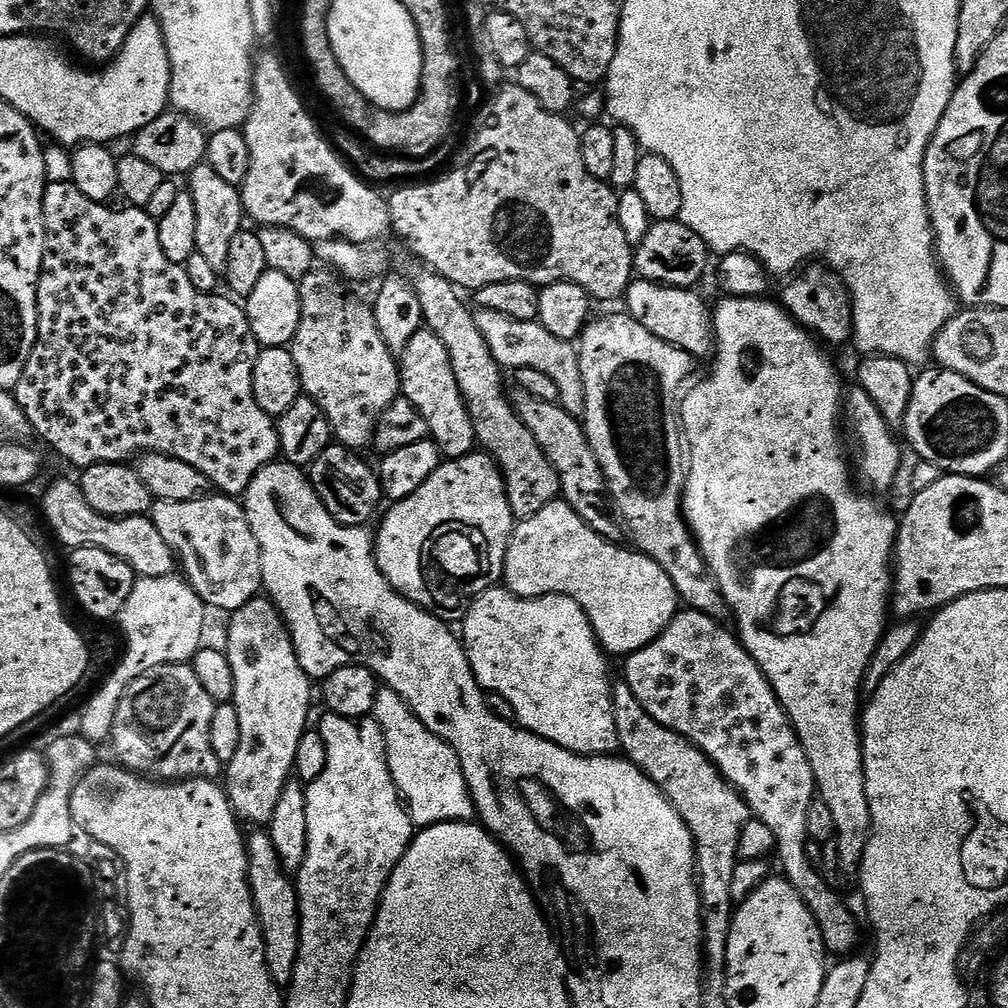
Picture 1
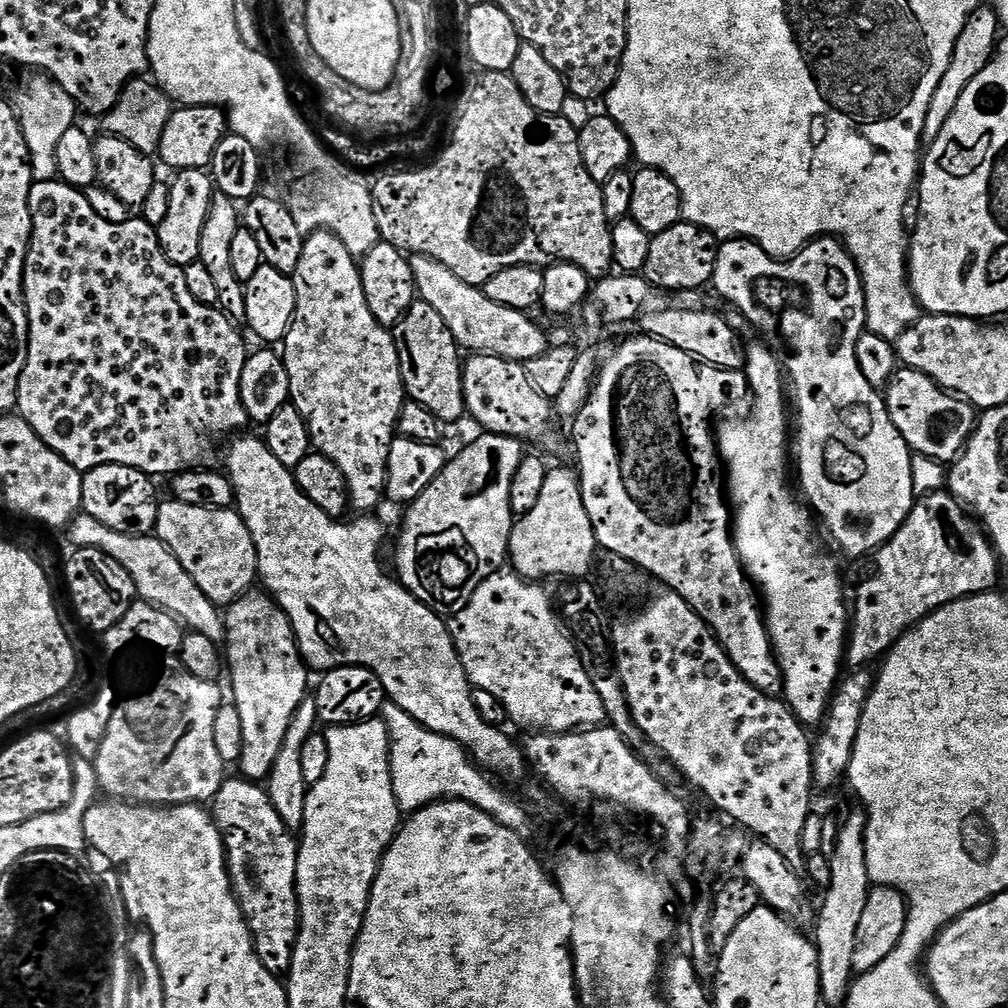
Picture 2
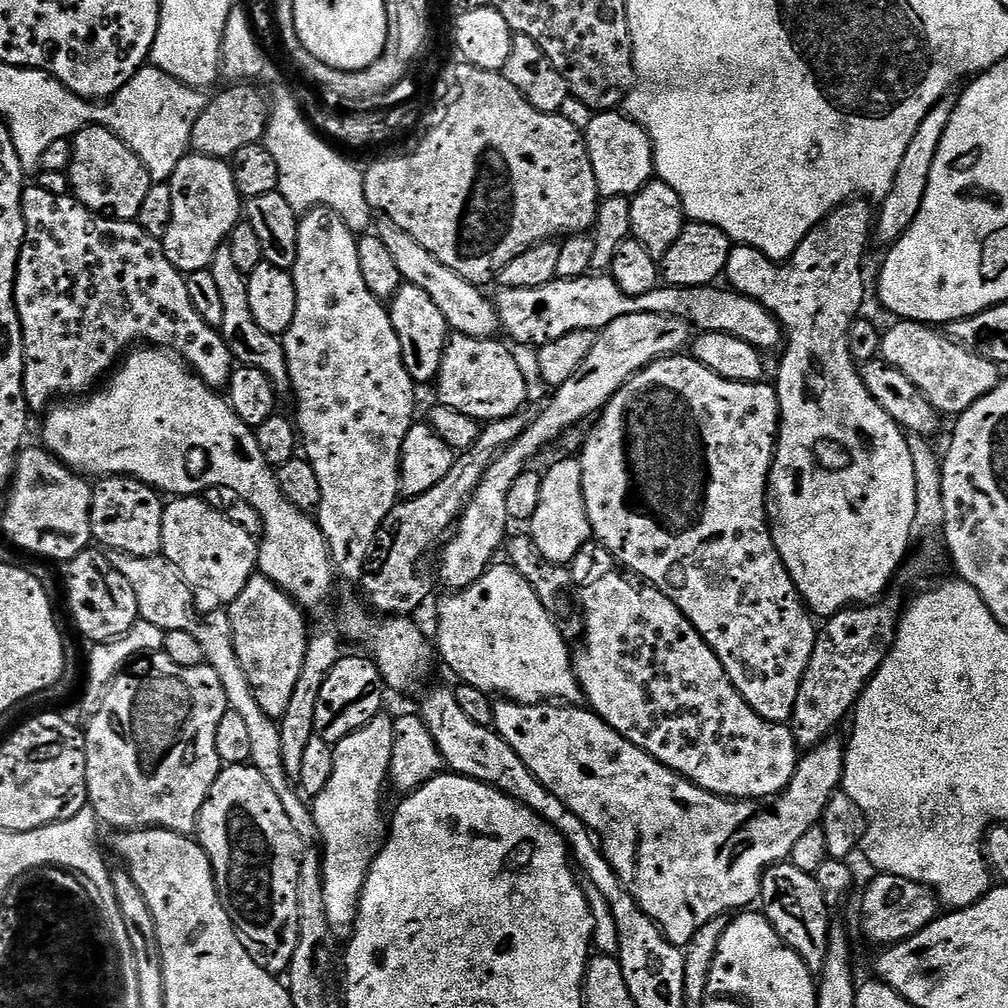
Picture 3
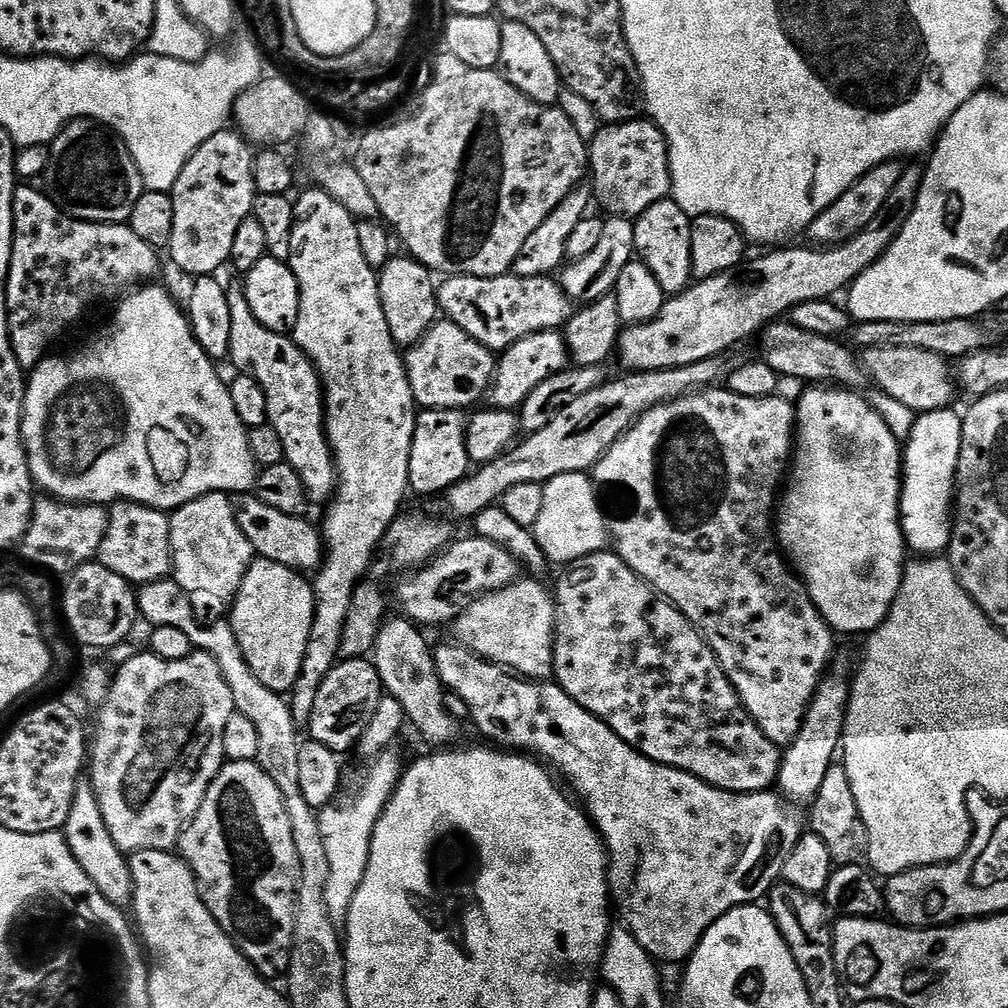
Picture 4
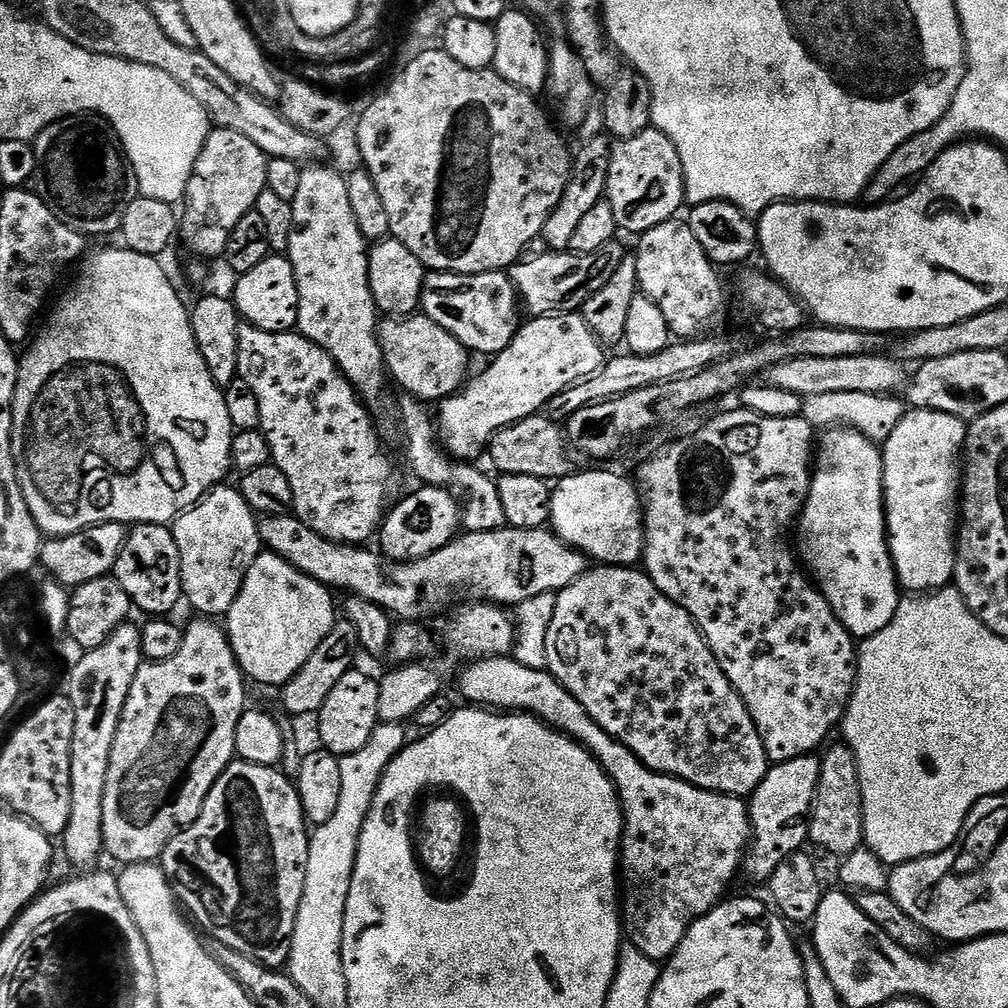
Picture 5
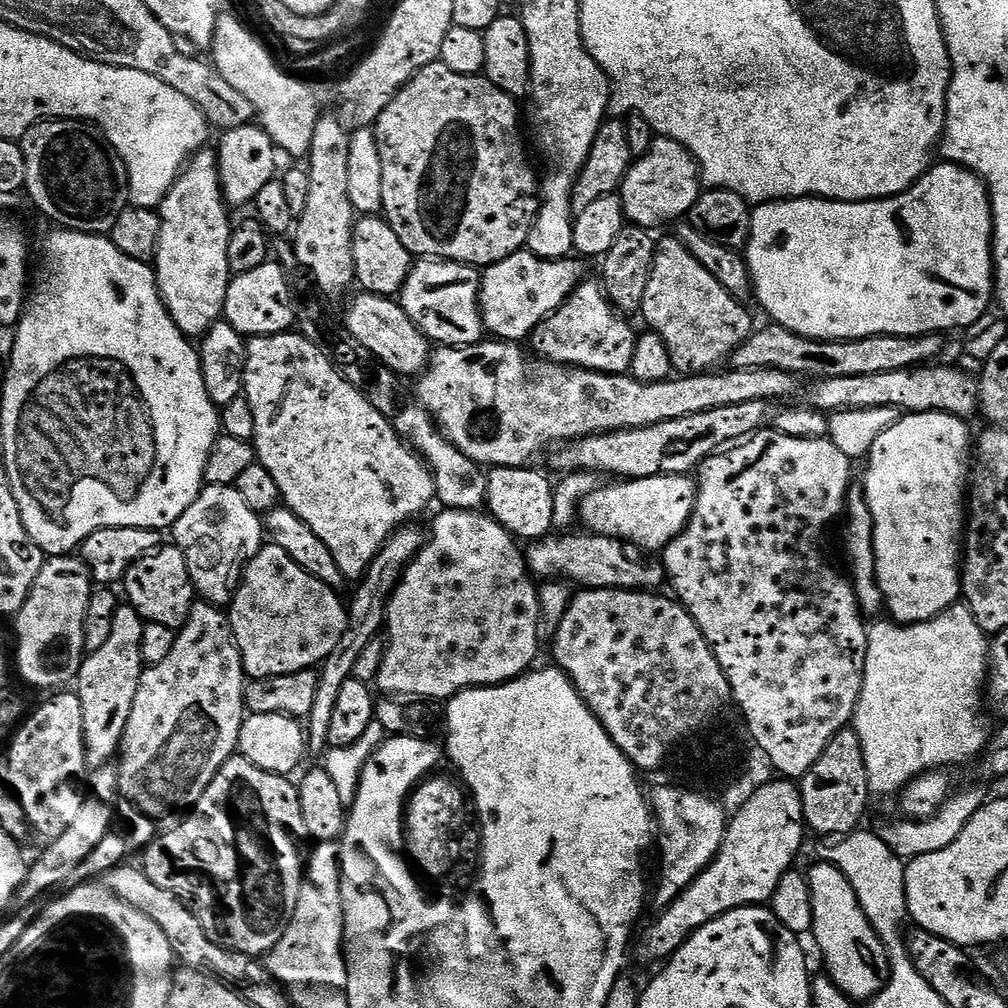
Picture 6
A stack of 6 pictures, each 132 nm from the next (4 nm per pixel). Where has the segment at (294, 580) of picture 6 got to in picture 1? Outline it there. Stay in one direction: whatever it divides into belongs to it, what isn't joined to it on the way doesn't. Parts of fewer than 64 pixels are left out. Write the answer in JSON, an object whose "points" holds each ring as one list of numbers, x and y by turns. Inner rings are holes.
{"points":[[257,598,246,602,246,606,239,608,237,612,231,613,228,624,228,644,226,643,226,651,230,658,230,670,234,670,234,694,231,703,235,704,238,710,238,722,242,726,242,742,238,742,238,754,234,754,234,758,226,766,226,776,228,772,228,784,226,783,226,791,228,800,232,804,232,811,236,813,241,821,256,824,252,826,266,826,270,822,270,818,274,814,274,806,278,804,278,798,285,785,288,784,290,777,293,775,296,767,296,755,298,754,298,742,302,738,302,734,309,727,308,711,312,708,312,687,313,681,302,670,302,666,298,662,298,654,296,647,292,641,292,636,288,633,288,626,284,623,284,617,280,615,275,604,267,598]]}

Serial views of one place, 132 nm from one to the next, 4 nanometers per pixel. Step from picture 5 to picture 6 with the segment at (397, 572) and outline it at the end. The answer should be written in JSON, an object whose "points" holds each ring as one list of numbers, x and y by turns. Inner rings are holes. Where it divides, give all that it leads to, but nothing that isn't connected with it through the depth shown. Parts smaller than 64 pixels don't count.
{"points":[[549,534,529,543,526,548,528,571,544,582,571,582,581,589,617,588,650,592,665,587,664,565,659,559,649,559,640,549,613,536,556,536]]}

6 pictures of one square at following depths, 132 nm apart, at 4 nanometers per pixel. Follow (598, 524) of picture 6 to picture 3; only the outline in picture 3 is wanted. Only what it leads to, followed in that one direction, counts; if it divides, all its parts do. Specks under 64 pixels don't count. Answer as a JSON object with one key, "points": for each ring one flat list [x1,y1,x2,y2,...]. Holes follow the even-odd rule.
{"points":[[579,459,560,460,552,464,548,472,543,473,542,498,538,498,538,510,534,510,534,518,530,522,530,535,538,550,551,564,571,565,572,559,590,540,588,515,584,505,582,490,582,466]]}

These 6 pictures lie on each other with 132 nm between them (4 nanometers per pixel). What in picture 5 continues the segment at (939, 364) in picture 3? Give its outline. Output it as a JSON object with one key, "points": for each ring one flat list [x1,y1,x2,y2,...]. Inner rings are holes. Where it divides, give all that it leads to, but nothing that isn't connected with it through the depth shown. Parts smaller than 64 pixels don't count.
{"points":[[865,354,850,358,794,358,778,366,770,366,762,373,762,380,767,387,790,390,790,394,798,394,801,398,843,391,874,395,896,394,901,391,906,380,904,368,901,361,888,354]]}

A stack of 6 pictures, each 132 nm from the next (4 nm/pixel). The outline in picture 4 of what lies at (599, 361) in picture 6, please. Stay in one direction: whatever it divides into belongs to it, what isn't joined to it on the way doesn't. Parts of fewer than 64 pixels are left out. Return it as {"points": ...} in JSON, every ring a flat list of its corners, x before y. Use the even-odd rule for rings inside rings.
{"points":[[559,331,535,332,499,353,496,361,496,375,492,378,492,386,488,389,487,403,494,408,519,409,520,404,538,386,538,382,546,382,546,378,556,376,569,367,568,347],[426,408,417,415,414,426,414,442,410,442,410,474,408,487,420,496,436,496,447,492,459,480,464,479,470,472,470,461,466,450,466,416,463,411,454,408]]}

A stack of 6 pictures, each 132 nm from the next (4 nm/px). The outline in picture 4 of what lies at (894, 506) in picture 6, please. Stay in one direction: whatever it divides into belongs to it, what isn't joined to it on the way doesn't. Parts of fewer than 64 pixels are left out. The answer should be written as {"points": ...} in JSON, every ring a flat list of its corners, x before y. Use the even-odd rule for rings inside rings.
{"points":[[955,407,939,408,933,412,921,412,915,417,913,429,902,448,902,483,900,485,900,528,904,532,904,542,909,549,916,551,920,558,936,558,947,553,948,543,952,541,952,522,954,519,954,493,956,490,956,471,958,470,958,454,962,450,962,426,964,425,961,413,955,412]]}

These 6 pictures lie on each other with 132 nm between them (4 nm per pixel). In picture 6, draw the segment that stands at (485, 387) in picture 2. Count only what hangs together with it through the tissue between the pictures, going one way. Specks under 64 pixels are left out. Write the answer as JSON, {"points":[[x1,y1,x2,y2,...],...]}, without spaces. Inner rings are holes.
{"points":[[361,291,359,295,353,298,344,316,343,327,369,357,385,364,397,377,419,377,427,368,434,351,428,337,422,334,422,330,418,330,418,326,414,326,414,322,410,322,410,314,406,314,399,299,366,291]]}

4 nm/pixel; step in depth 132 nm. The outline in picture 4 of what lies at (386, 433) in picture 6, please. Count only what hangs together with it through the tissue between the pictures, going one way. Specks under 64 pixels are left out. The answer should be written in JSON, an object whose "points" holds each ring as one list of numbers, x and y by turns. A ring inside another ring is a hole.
{"points":[[243,287,228,288,230,302,230,350,228,360,236,367,237,373,254,378,258,386,262,386,262,394,266,394,266,414,268,423,278,430,278,438,282,438,282,450,286,463,298,470,298,478,302,478,302,486,306,486,309,501,313,505,327,505,331,501,337,486,336,462,332,448,328,445,328,435,324,433,324,389,320,386,320,376,312,359,296,345,291,335,283,336,274,330,266,330,258,318,250,310,250,302,246,302]]}

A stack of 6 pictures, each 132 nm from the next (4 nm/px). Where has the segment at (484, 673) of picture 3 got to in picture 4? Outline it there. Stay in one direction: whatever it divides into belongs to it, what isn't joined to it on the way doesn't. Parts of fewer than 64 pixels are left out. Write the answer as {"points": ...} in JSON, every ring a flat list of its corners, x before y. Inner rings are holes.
{"points":[[521,578,516,583,499,588,496,592,485,592,464,609,454,621,455,639,469,648,475,656,481,656,491,664,501,664,515,675,530,680,547,681,553,675,552,642,556,635,556,605,551,591,548,592,536,578]]}

